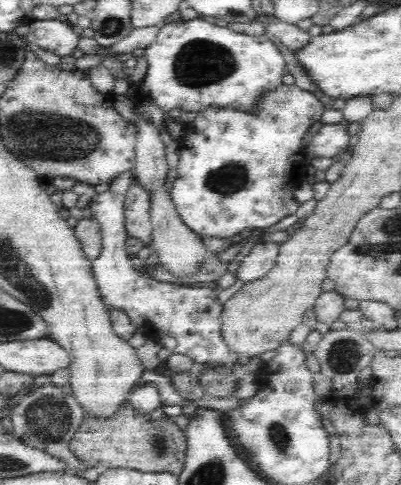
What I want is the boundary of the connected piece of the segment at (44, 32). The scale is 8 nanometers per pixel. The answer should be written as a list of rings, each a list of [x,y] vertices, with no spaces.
[[[35,20],[29,26],[29,33],[24,35],[25,41],[59,57],[73,54],[81,38],[68,22]]]

